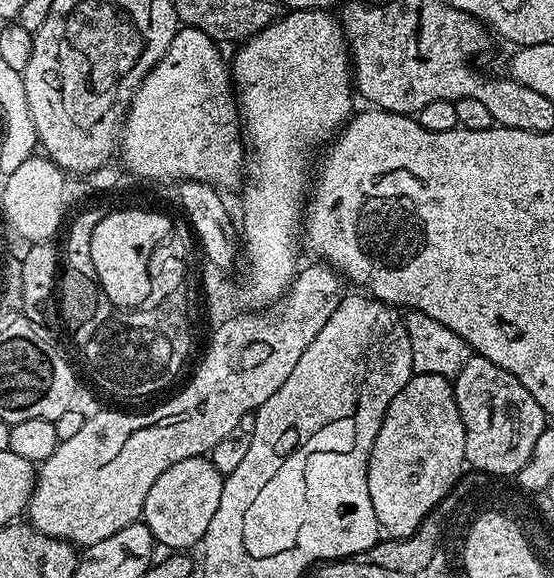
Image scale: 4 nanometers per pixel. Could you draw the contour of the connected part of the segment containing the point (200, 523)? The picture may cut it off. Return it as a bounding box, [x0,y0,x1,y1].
[142,456,224,552]

